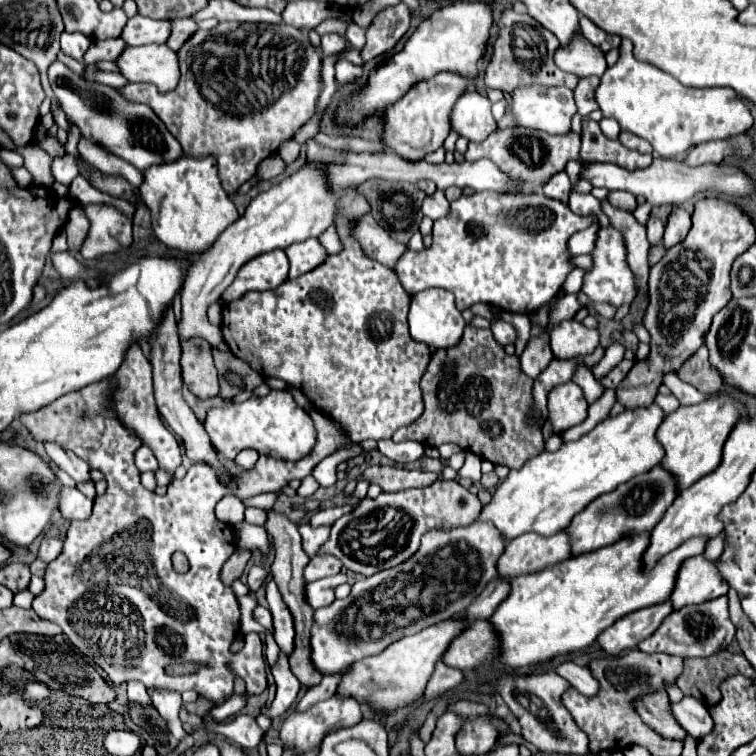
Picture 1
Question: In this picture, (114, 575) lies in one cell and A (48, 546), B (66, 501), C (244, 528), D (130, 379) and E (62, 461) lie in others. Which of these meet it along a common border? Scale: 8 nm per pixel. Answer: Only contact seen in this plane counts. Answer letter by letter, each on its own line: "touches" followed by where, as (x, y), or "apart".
A: touches (59, 554)
B: touches (88, 517)
C: touches (234, 536)
D: touches (119, 416)
E: touches (71, 451)

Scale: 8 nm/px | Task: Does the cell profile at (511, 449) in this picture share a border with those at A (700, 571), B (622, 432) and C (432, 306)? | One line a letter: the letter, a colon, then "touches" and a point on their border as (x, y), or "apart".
A: apart
B: touches (527, 460)
C: touches (457, 344)

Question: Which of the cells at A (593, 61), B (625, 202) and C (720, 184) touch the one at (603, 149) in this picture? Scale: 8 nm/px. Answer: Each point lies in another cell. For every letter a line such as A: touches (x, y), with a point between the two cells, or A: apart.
A: apart
B: apart
C: touches (620, 165)

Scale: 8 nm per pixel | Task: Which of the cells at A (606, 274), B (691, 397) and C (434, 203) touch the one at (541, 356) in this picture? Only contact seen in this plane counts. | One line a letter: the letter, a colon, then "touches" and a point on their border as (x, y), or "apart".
A: apart
B: apart
C: apart

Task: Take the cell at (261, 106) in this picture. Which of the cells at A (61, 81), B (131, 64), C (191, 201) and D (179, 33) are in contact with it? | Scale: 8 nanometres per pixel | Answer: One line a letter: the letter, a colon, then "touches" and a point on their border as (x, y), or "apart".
A: touches (157, 115)
B: touches (155, 85)
C: touches (217, 169)
D: touches (187, 39)

